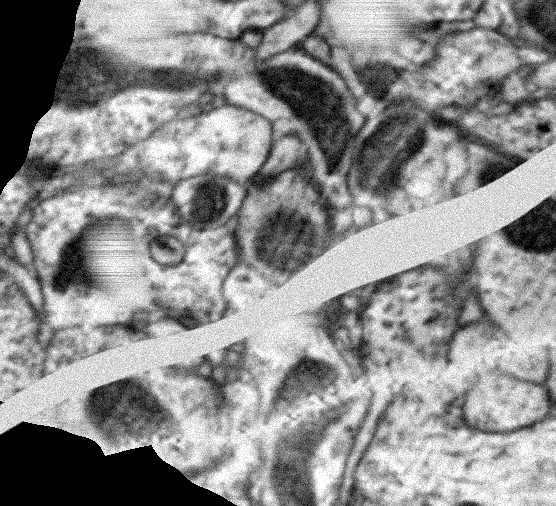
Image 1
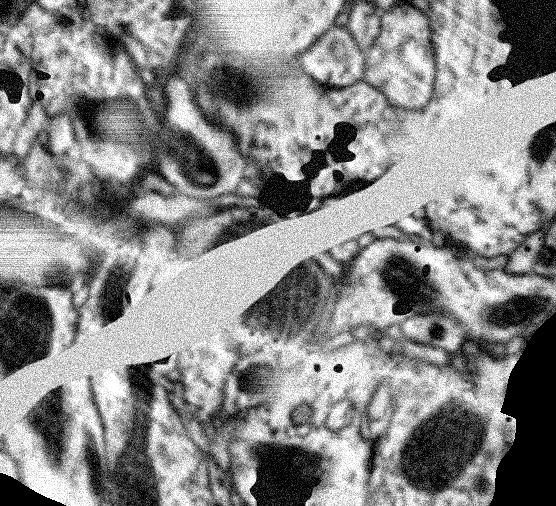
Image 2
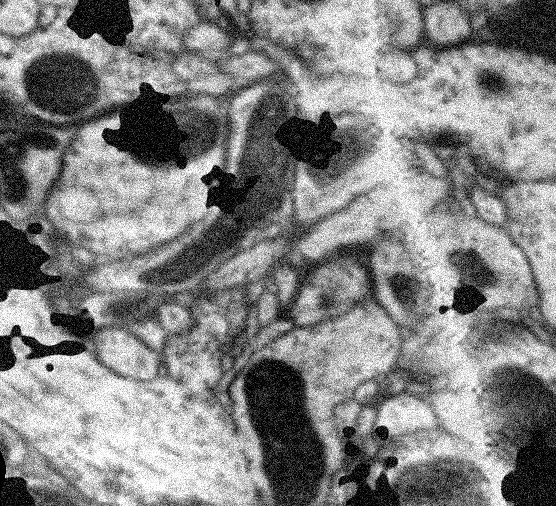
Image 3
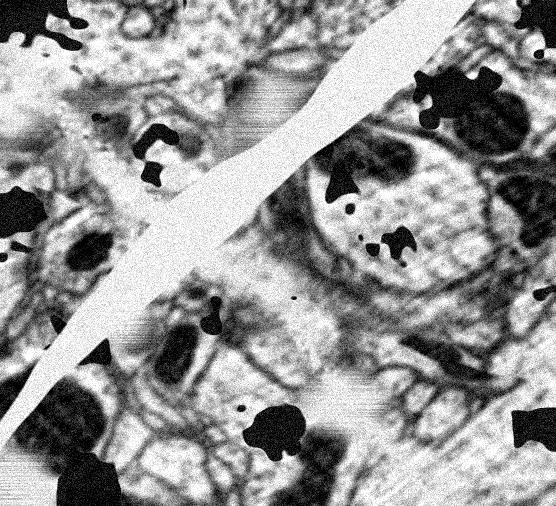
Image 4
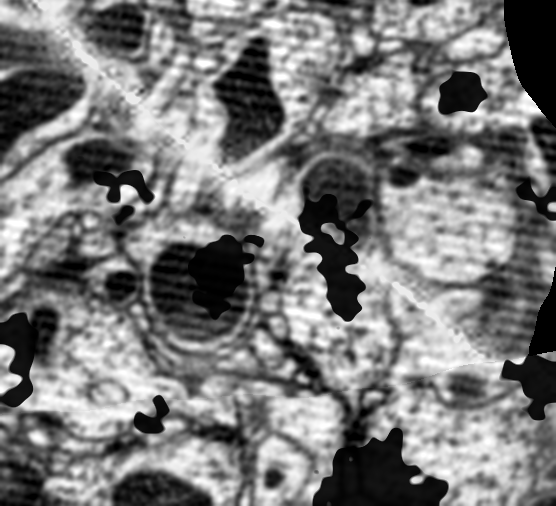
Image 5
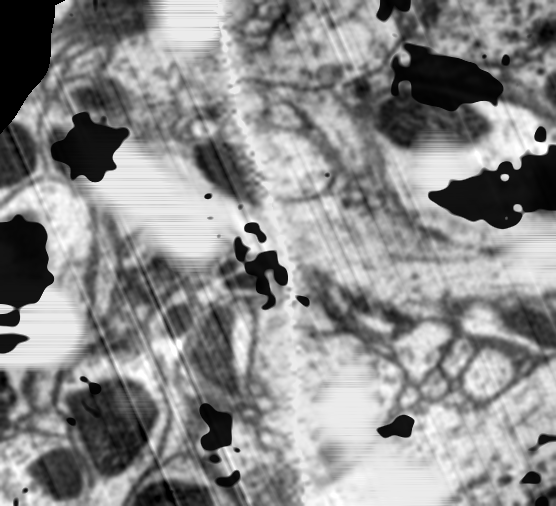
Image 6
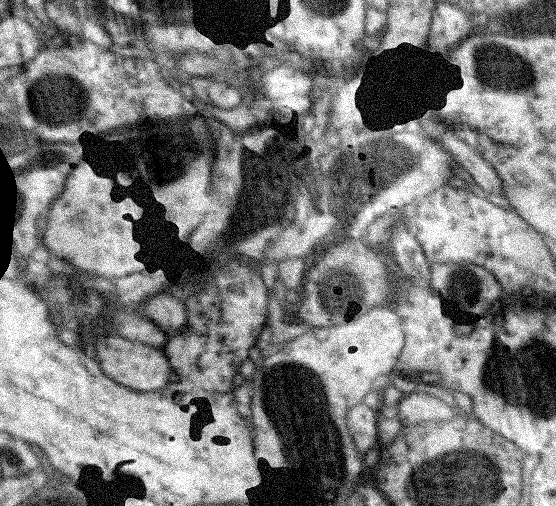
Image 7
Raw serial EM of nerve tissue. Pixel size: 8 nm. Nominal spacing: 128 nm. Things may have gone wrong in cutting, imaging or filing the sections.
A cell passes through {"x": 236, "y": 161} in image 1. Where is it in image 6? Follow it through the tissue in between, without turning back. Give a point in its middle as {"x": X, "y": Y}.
{"x": 158, "y": 260}

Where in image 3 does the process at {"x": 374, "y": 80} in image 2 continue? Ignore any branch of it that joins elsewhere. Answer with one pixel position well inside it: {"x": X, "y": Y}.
{"x": 118, "y": 349}

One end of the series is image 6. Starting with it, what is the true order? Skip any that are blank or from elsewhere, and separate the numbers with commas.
6, 4, 3, 7, 1, 2, 5

